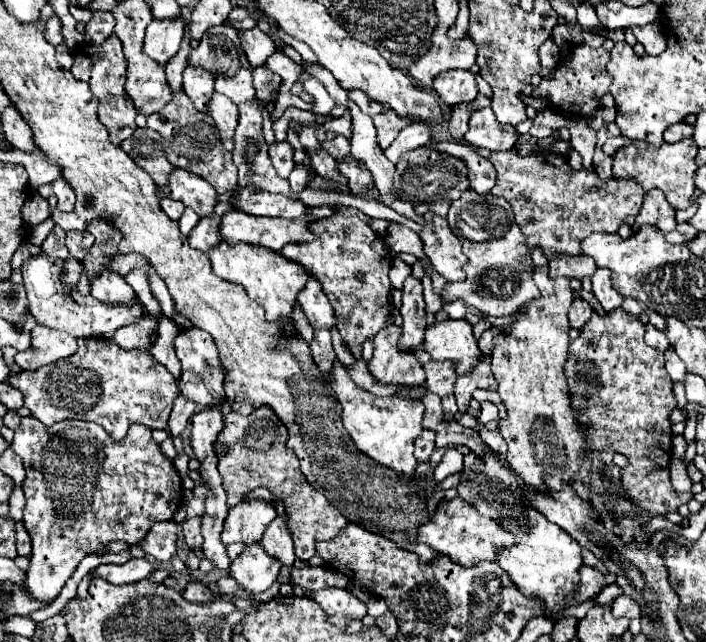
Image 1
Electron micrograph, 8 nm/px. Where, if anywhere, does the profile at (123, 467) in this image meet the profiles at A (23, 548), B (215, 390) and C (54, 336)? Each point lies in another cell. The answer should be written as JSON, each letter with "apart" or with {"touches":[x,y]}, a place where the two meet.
{"A":{"touches":[28,536]},"B":"apart","C":"apart"}

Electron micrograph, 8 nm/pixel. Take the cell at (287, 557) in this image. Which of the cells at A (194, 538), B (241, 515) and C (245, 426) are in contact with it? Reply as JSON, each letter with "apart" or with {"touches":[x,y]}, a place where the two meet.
{"A":"apart","B":{"touches":[266,527]},"C":{"touches":[290,534]}}

